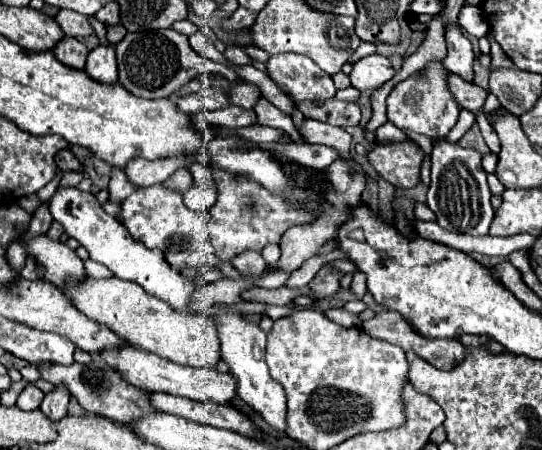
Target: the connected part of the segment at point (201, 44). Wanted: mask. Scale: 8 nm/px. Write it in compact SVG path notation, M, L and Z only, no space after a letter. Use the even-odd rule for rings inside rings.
M195 32L195 34L191 34L189 36L189 44L201 54L201 56L205 56L205 58L209 58L209 60L213 60L213 62L223 62L223 64L229 64L227 60L225 60L225 56L223 54L219 54L207 40L205 40L205 36L201 34L201 32Z

